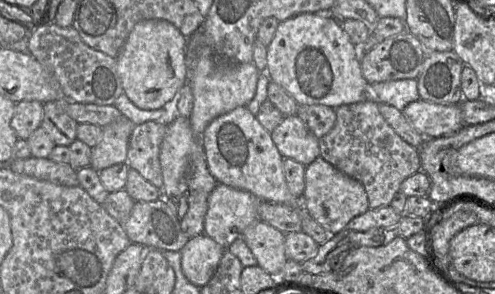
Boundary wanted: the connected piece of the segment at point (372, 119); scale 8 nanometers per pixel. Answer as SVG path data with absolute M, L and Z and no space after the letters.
M368 98L364 101L341 105L336 108L334 127L319 139L320 156L344 174L361 182L368 196L370 209L389 206L399 191L401 183L421 170L418 149L405 142L387 123L378 108L378 101Z

